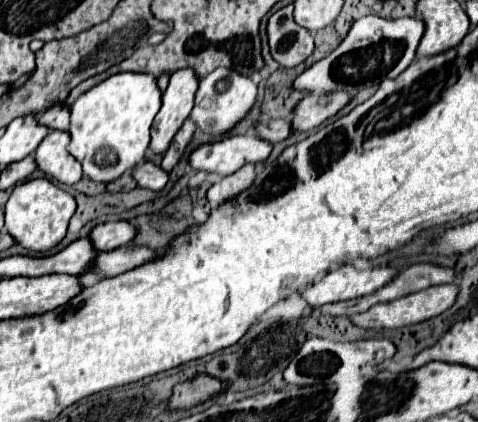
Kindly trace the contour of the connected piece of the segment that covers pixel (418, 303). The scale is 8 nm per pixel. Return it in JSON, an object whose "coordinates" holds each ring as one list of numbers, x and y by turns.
{"coordinates":[[434,285,434,287,428,287,418,293,410,293,406,297,396,299,396,301,390,301,390,303,378,303,378,305,370,307,368,311,350,317,350,321,362,329,400,329,400,327,428,321,428,319,444,313,446,309,450,309,454,305,456,295,458,295,456,285]]}

